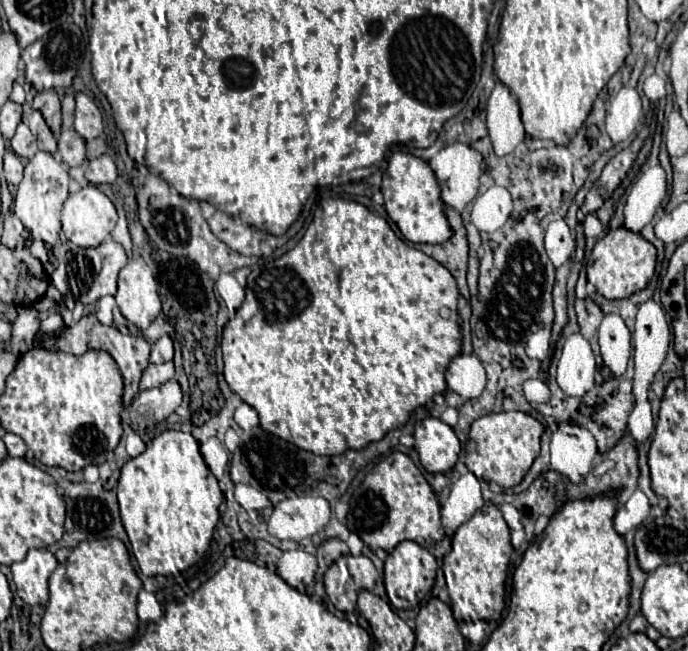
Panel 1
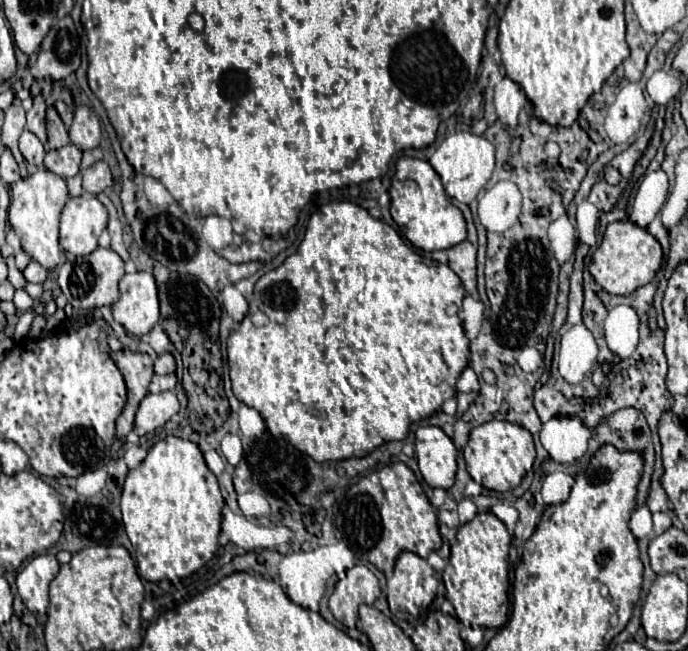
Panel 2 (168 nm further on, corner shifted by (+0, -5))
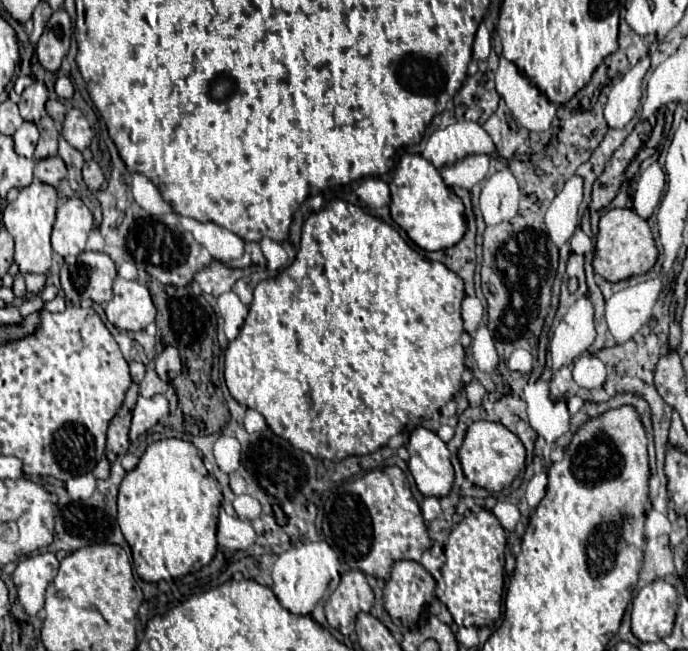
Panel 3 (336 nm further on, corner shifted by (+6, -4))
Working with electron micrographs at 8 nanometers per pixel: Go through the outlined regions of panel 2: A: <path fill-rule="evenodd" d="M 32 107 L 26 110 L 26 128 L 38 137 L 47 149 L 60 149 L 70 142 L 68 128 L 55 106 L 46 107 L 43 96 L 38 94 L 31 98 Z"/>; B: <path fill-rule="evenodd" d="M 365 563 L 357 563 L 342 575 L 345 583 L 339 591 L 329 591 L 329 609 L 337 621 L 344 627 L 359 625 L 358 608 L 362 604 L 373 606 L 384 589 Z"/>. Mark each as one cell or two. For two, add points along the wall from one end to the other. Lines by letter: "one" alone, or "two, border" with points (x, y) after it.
A: two, border (46, 107), (45, 131), (47, 145)
B: one

